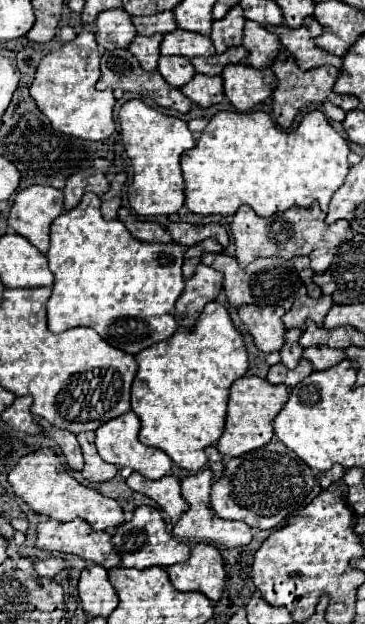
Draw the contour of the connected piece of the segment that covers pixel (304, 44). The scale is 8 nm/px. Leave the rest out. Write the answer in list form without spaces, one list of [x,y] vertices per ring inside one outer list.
[[[306,18],[306,22],[300,28],[268,26],[268,30],[280,38],[282,46],[288,52],[294,54],[294,58],[302,70],[312,70],[312,68],[320,68],[320,66],[336,66],[338,70],[342,68],[340,56],[334,56],[316,46],[316,38],[324,30],[316,22],[316,18]]]

